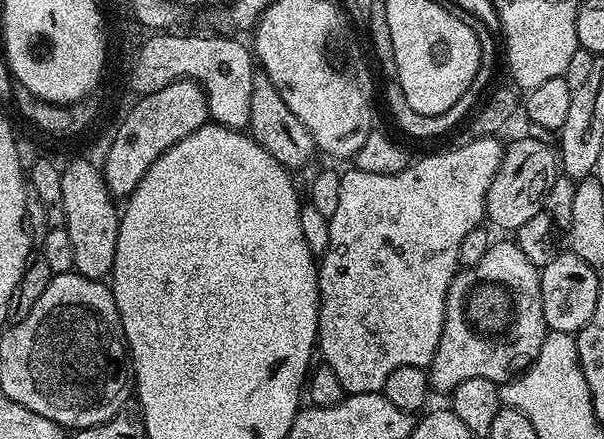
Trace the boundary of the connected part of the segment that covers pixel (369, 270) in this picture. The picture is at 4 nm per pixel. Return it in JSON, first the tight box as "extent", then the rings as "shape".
{"extent":[317,151,487,394],"shape":[[[435,151],[432,157],[423,157],[420,161],[412,160],[407,168],[402,169],[397,175],[373,175],[366,173],[360,169],[351,167],[349,171],[340,176],[341,195],[337,202],[337,211],[333,211],[333,215],[329,218],[327,226],[329,227],[329,243],[327,250],[321,254],[321,260],[318,262],[319,271],[319,335],[317,338],[317,349],[321,354],[322,360],[329,367],[333,367],[333,371],[337,371],[337,379],[341,379],[344,390],[348,394],[352,393],[378,393],[383,388],[385,379],[389,379],[389,371],[397,371],[397,367],[427,367],[430,366],[433,355],[437,351],[437,343],[441,343],[441,331],[445,323],[445,303],[447,302],[447,292],[453,283],[455,274],[460,268],[459,252],[461,251],[461,239],[465,239],[465,235],[469,235],[469,231],[480,228],[484,224],[485,214],[487,212],[487,197],[451,197],[451,189],[447,189],[447,185],[443,185],[443,181],[447,181],[447,177],[451,177],[451,157],[445,157],[441,151]]]}

